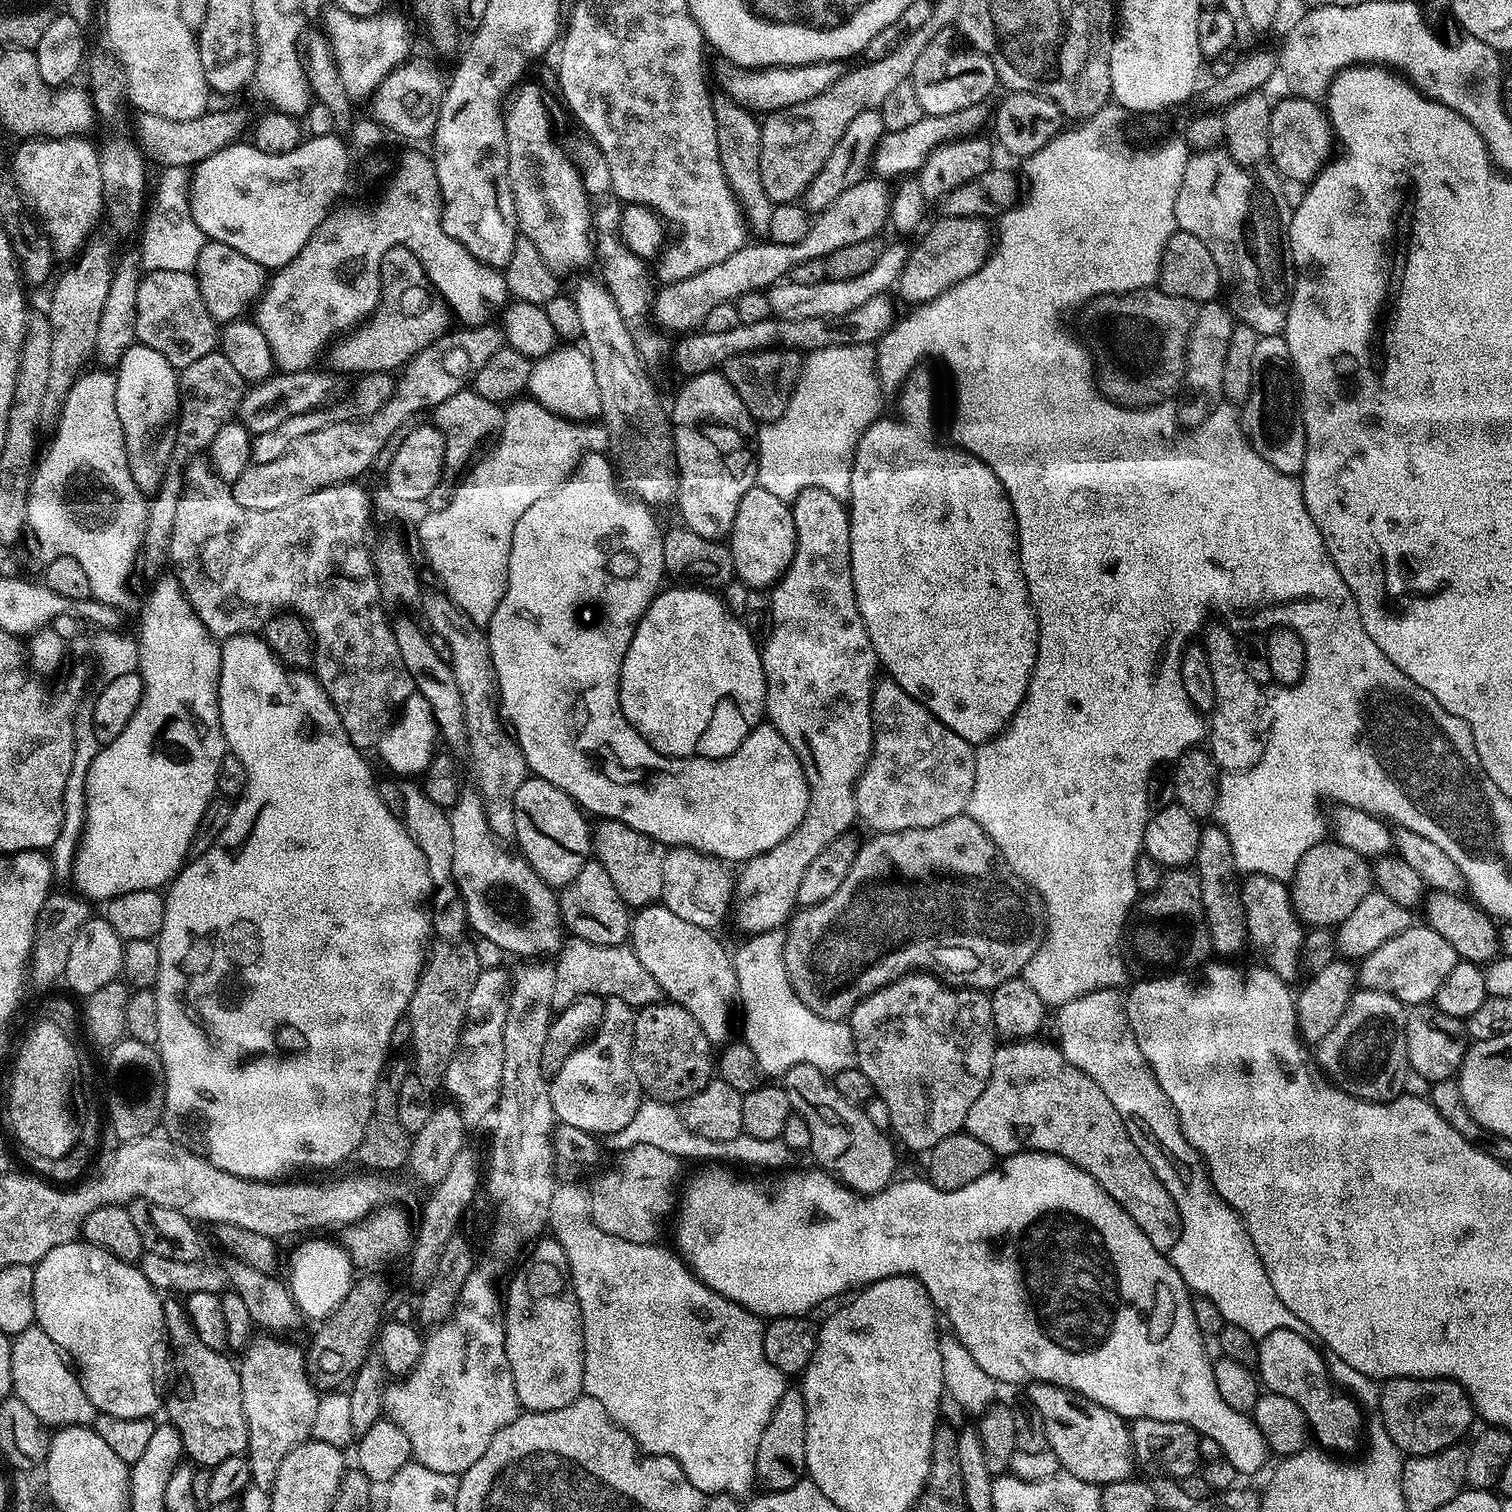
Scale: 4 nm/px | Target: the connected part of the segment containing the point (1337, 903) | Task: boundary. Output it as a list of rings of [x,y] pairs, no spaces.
[[[1321,842],[1306,850],[1290,880],[1292,909],[1305,925],[1314,928],[1338,926],[1354,914],[1358,902],[1362,902],[1362,898],[1366,898],[1366,894],[1374,888],[1372,864],[1365,857],[1345,844],[1328,843]]]

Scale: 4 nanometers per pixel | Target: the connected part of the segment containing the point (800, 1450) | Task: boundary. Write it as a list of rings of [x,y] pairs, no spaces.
[[[785,1387],[782,1398],[778,1398],[778,1406],[774,1406],[774,1414],[770,1414],[770,1422],[766,1422],[766,1430],[762,1430],[762,1438],[758,1442],[756,1455],[756,1478],[761,1489],[770,1492],[790,1490],[806,1476],[806,1402],[804,1393],[799,1387]]]

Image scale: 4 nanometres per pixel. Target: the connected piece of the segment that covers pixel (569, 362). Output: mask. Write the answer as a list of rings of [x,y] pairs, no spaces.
[[[560,346],[539,357],[533,363],[526,392],[531,399],[559,416],[567,416],[569,420],[588,422],[600,416],[600,395],[594,366],[587,351],[580,346]]]

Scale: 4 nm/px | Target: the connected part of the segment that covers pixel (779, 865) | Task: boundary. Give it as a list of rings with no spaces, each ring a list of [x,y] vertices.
[[[808,488],[798,493],[796,499],[791,501],[792,517],[794,518],[794,530],[796,531],[796,549],[794,550],[794,558],[790,562],[790,566],[784,572],[784,577],[777,580],[774,587],[771,589],[772,595],[772,629],[768,632],[768,644],[760,649],[760,657],[762,658],[762,670],[766,678],[766,698],[764,700],[764,716],[767,723],[774,725],[782,734],[782,738],[786,738],[786,742],[790,742],[790,750],[794,750],[794,754],[798,754],[798,762],[802,762],[802,770],[808,779],[808,805],[806,806],[806,814],[802,818],[802,822],[794,830],[794,834],[790,834],[782,842],[778,842],[778,846],[774,846],[772,850],[766,850],[766,854],[756,856],[752,860],[747,861],[743,865],[744,868],[740,872],[740,881],[735,881],[734,896],[735,899],[740,899],[740,905],[735,905],[736,924],[744,931],[744,934],[755,934],[757,932],[768,932],[772,928],[780,928],[793,915],[794,909],[797,907],[796,891],[802,882],[802,874],[806,870],[806,866],[810,866],[810,862],[814,862],[814,858],[818,858],[818,854],[822,854],[822,850],[826,850],[834,841],[841,839],[845,835],[844,832],[852,823],[857,823],[858,815],[856,811],[855,788],[856,780],[860,777],[860,772],[866,767],[868,759],[871,758],[873,746],[873,722],[872,722],[872,690],[878,683],[878,661],[876,659],[876,651],[870,642],[870,634],[866,630],[866,626],[862,622],[862,614],[858,610],[858,602],[854,594],[854,582],[852,581],[852,563],[850,562],[850,522],[848,521],[848,508],[845,501],[839,500],[830,494],[826,489]]]

